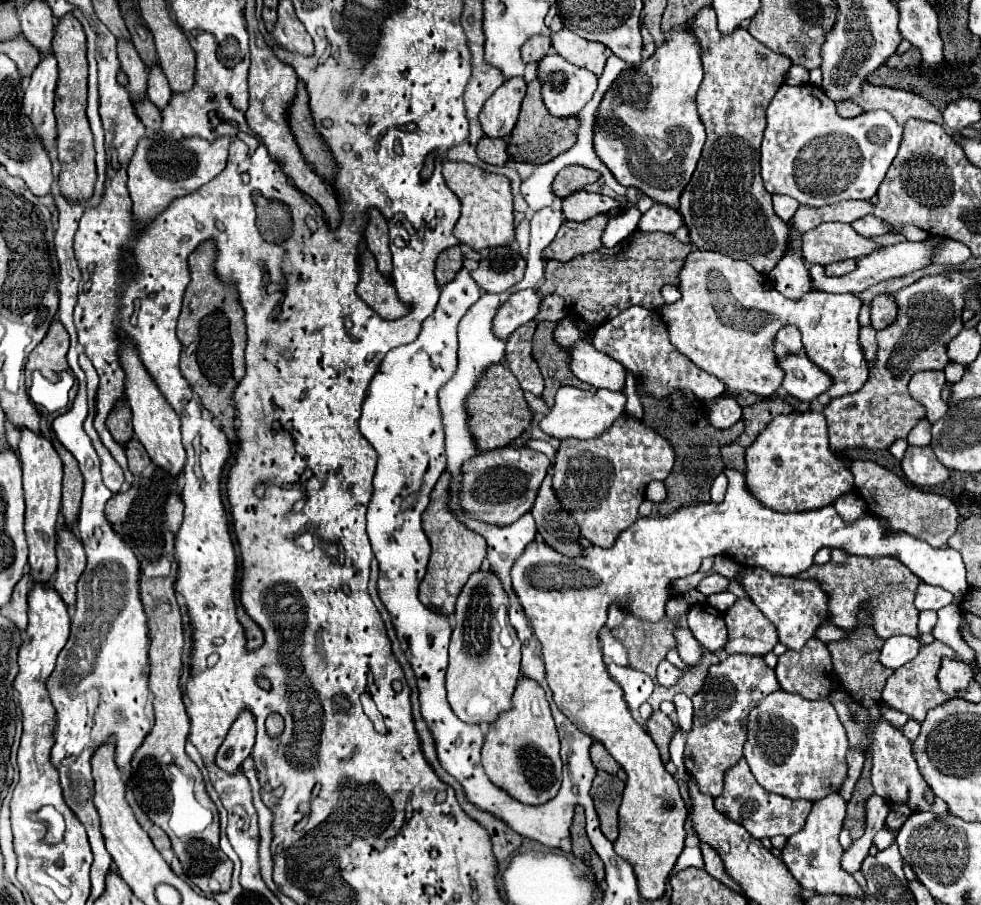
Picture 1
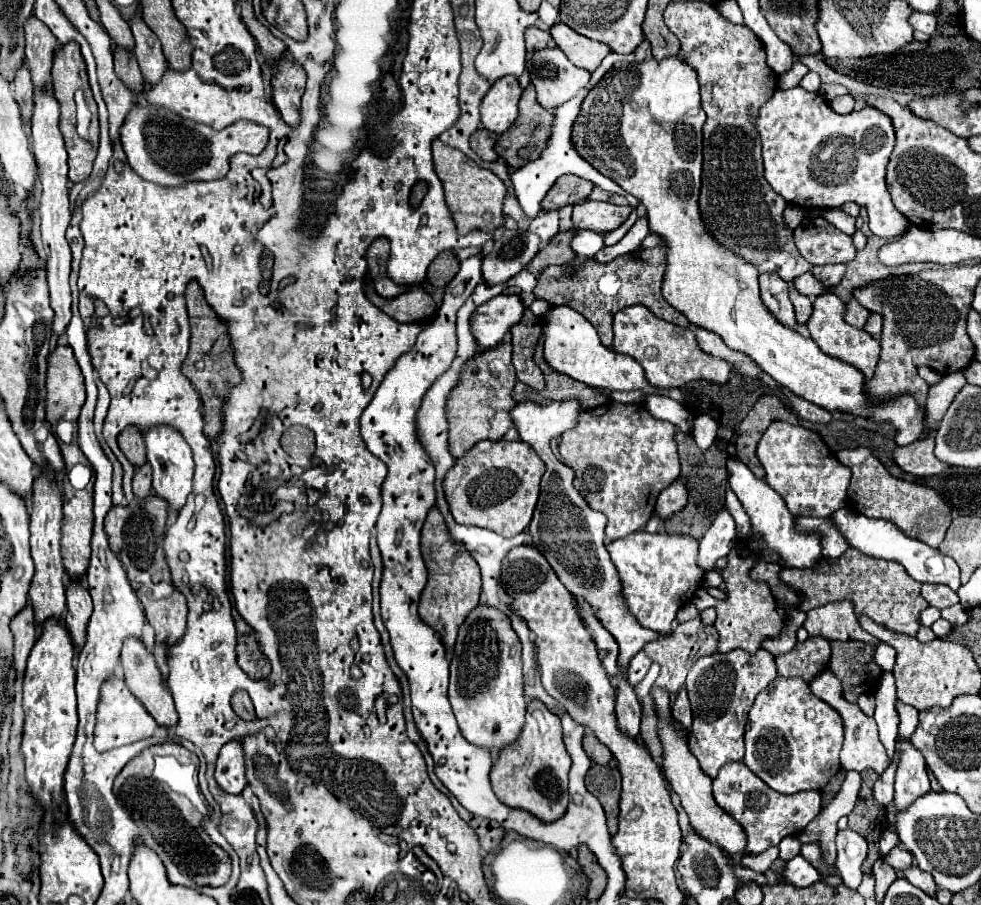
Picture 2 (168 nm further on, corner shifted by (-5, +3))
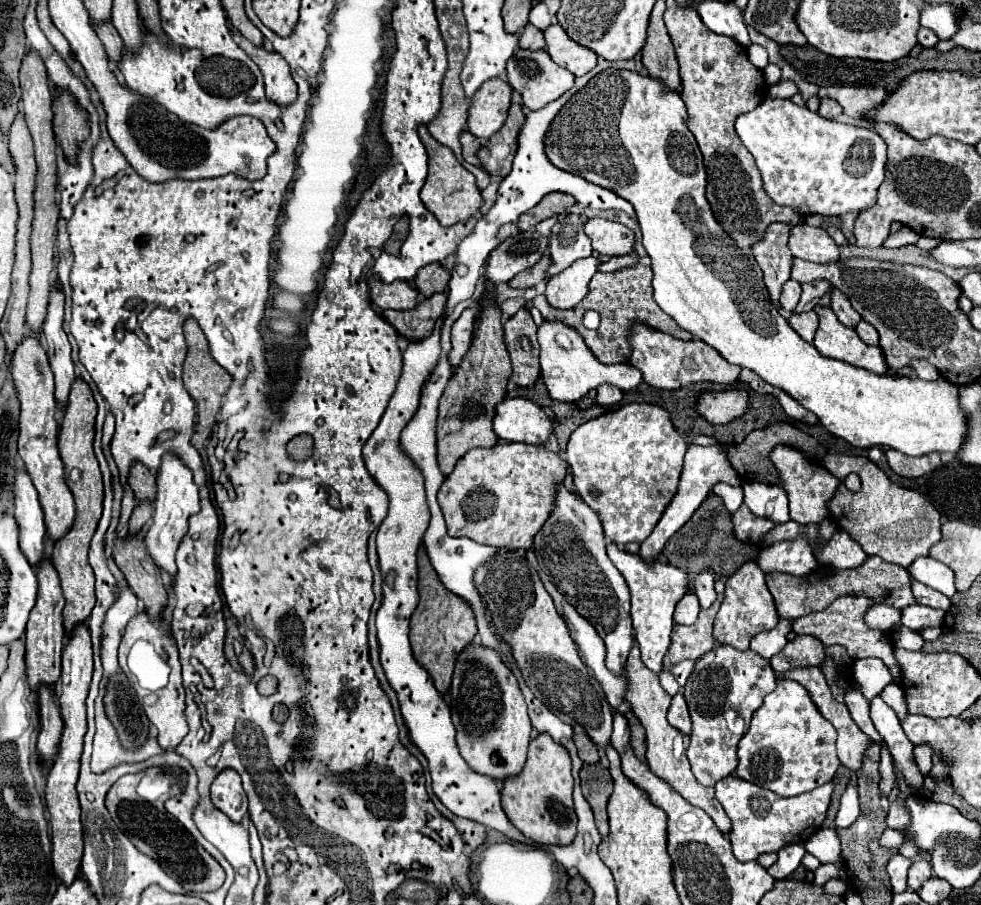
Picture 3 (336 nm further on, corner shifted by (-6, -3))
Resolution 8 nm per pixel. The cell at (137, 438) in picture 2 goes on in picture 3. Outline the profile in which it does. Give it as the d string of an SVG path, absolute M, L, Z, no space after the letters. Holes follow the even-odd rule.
M134 466L130 470L130 488L136 496L136 502L154 502L156 496L156 476L142 466Z

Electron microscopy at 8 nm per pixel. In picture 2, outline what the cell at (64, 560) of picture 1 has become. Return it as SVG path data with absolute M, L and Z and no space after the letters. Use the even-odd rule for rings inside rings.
M69 580L65 596L67 596L65 624L69 628L73 644L79 650L85 644L85 628L91 616L91 596L83 580Z

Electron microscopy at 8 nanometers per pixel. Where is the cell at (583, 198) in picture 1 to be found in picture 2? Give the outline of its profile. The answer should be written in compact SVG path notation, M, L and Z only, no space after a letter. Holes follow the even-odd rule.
M583 200L573 208L573 226L589 228L597 232L609 232L619 228L631 214L631 206L617 206L611 202Z

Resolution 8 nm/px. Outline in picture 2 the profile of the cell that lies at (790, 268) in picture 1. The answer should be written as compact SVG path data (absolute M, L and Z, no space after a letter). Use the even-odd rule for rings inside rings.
M789 286L789 296L791 296L791 302L795 306L795 314L797 314L797 322L799 324L805 324L813 312L813 304L809 298L805 298L803 294L797 294L797 290L793 290L793 286Z

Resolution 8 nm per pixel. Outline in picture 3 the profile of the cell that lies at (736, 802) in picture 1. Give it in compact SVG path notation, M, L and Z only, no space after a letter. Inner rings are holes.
M734 774L722 778L716 784L716 798L724 806L732 822L728 836L730 836L734 856L740 862L748 862L748 860L756 860L764 852L778 852L782 846L788 846L794 842L798 844L806 842L814 832L820 830L826 818L832 788L834 784L830 782L812 792L792 796L792 798L782 798L770 790L744 782Z

